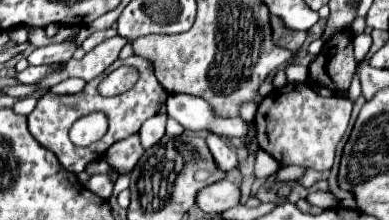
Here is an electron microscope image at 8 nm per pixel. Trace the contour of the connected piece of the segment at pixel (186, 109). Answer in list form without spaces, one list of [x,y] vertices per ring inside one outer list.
[[[169,95],[167,97],[167,115],[177,119],[189,131],[213,131],[217,135],[247,137],[249,123],[241,117],[223,119],[211,113],[207,101],[193,95]]]

